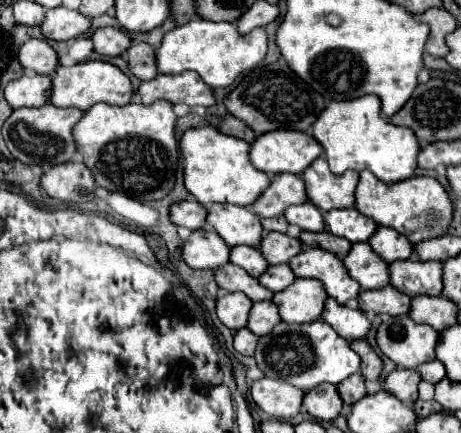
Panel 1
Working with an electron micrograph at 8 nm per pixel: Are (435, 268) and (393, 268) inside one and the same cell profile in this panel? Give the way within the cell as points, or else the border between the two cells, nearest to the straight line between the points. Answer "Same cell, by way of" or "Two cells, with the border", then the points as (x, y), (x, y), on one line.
Same cell, by way of (414, 269)

